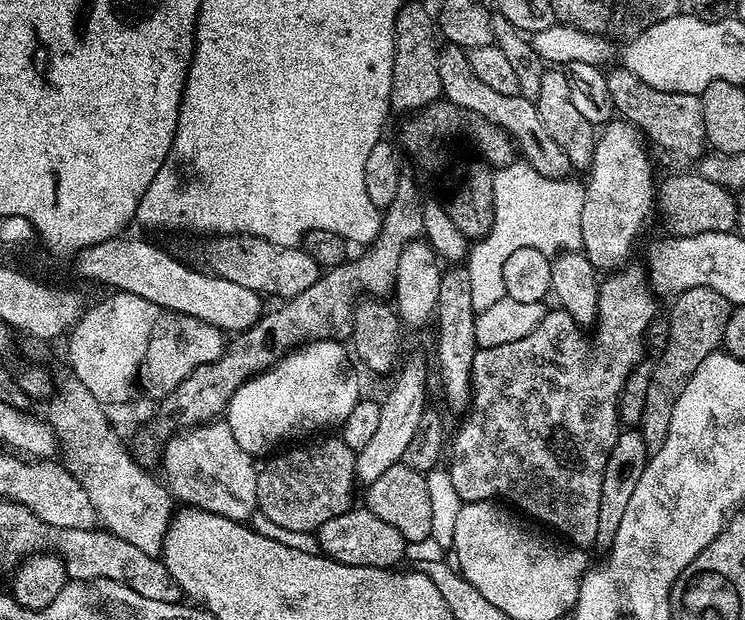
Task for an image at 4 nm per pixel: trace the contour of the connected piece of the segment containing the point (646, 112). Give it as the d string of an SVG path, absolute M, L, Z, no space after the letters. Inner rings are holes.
M617 66L613 72L609 71L607 77L613 109L629 125L635 125L645 135L652 135L666 151L677 152L692 162L699 161L705 155L708 139L699 95L654 90L654 86L646 86L638 74L623 66Z

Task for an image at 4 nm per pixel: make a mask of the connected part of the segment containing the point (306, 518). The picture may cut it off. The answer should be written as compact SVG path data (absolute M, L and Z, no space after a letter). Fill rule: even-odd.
M339 435L279 452L268 458L273 460L265 459L256 473L256 507L260 514L283 529L315 533L330 518L353 507L357 449L346 446Z

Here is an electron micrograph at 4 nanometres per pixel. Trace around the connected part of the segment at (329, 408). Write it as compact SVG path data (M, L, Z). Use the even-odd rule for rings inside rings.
M310 340L285 352L271 368L234 390L226 409L234 442L246 454L260 458L271 453L279 440L343 425L346 414L362 399L360 380L351 363L349 349L338 340Z

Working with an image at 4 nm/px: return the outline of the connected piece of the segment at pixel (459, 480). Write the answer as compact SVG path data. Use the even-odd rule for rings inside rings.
M643 267L627 268L609 275L609 280L600 284L600 307L596 313L594 325L596 333L593 334L592 341L588 341L580 333L583 331L578 330L578 325L574 322L574 318L570 318L568 312L548 310L545 311L542 322L538 322L538 326L534 326L534 330L530 334L526 334L526 338L518 338L518 342L506 342L503 346L477 348L472 363L472 398L470 407L466 412L468 418L456 436L456 444L460 447L460 452L453 454L452 465L448 464L446 468L460 501L465 504L482 502L483 500L507 502L509 505L517 504L517 506L512 506L519 509L525 517L533 516L534 519L549 524L554 531L569 536L569 538L564 538L571 541L575 547L588 550L596 544L598 538L598 501L602 498L602 473L606 470L606 458L610 458L610 450L614 450L614 442L618 435L620 394L624 390L624 384L628 381L629 374L635 370L637 364L645 359L644 336L646 340L652 321L658 316L658 312L656 312L658 296L650 287L647 271Z

